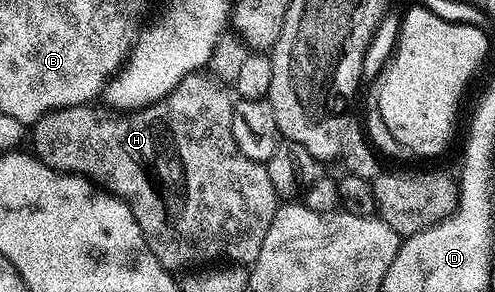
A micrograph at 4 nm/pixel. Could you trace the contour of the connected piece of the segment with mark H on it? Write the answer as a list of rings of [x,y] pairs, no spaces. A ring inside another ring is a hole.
[[[196,73],[181,80],[165,97],[149,104],[148,107],[139,108],[138,111],[120,113],[103,105],[95,106],[99,105],[62,107],[41,116],[33,125],[33,131],[35,131],[33,154],[35,158],[52,167],[54,171],[62,171],[65,175],[83,175],[102,190],[110,191],[117,198],[124,199],[129,205],[133,217],[137,217],[137,225],[141,225],[141,233],[145,233],[145,241],[149,245],[149,249],[155,254],[157,261],[161,261],[161,265],[172,273],[179,273],[184,269],[194,268],[196,265],[207,265],[212,261],[230,261],[235,265],[254,264],[257,253],[261,253],[265,233],[269,233],[269,225],[273,225],[273,217],[281,206],[281,199],[274,191],[266,166],[245,157],[245,153],[241,153],[241,149],[237,149],[237,141],[233,141],[233,109],[235,104],[232,92],[224,84],[210,74]]]

